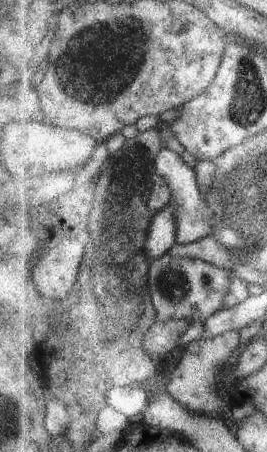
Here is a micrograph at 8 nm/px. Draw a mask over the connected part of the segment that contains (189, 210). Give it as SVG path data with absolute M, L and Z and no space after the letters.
M164 147L163 151L159 153L157 158L158 177L163 177L167 181L167 185L171 187L173 193L173 201L171 205L175 205L173 209L177 209L177 219L179 219L179 237L177 237L179 244L189 245L195 243L200 239L205 239L210 235L211 231L211 215L207 219L207 207L199 189L199 174L196 166L193 167L179 151L173 151Z

